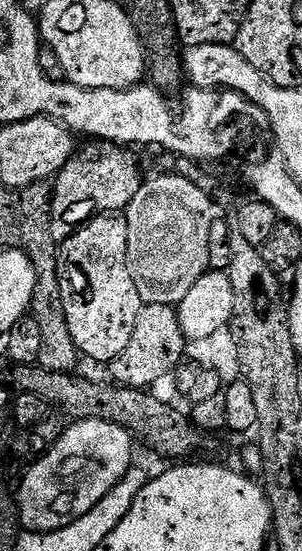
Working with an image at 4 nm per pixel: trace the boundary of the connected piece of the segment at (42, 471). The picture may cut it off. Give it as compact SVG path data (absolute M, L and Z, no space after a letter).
M80 418L71 421L69 425L55 440L54 447L43 458L41 455L28 476L24 476L24 484L18 493L16 505L21 525L27 531L47 534L80 520L80 516L92 512L92 508L96 508L96 504L100 504L100 500L104 500L104 496L108 496L108 492L112 492L112 488L116 488L118 481L132 468L133 462L130 461L134 458L136 442L129 431L104 420Z

